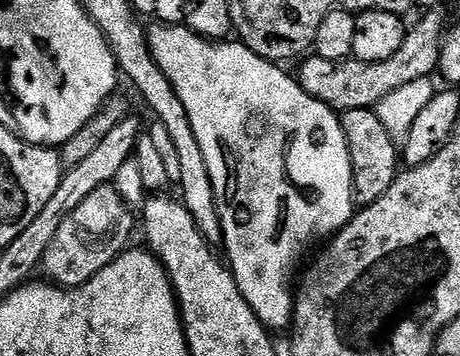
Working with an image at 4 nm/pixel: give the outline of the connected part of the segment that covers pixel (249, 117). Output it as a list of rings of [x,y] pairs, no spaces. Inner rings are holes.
[[[156,26],[147,33],[148,46],[152,51],[154,62],[170,78],[170,86],[178,94],[182,106],[186,106],[186,114],[190,118],[190,126],[194,126],[194,138],[198,138],[198,146],[202,146],[202,158],[206,158],[206,170],[210,170],[210,182],[214,186],[214,198],[218,218],[222,222],[222,248],[228,251],[226,263],[236,279],[238,290],[242,298],[254,310],[254,314],[260,319],[265,328],[273,333],[280,332],[289,327],[292,322],[292,309],[294,307],[294,281],[297,279],[296,267],[300,264],[304,252],[308,252],[316,243],[327,241],[352,221],[354,215],[354,189],[352,187],[352,159],[348,153],[346,134],[340,125],[340,116],[332,109],[310,98],[306,90],[302,90],[299,79],[287,76],[279,63],[264,60],[251,52],[245,44],[239,42],[216,42],[206,40],[190,31],[186,26]]]

